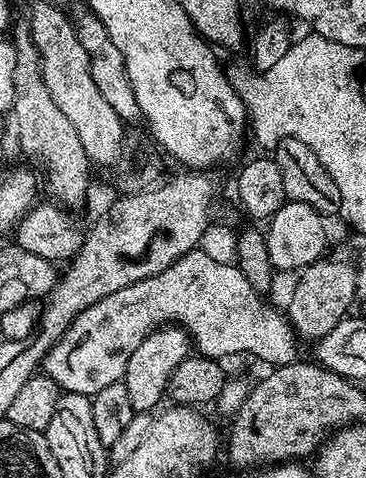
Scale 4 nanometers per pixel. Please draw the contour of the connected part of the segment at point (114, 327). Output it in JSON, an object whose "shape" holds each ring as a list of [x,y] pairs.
{"shape":[[[197,247],[164,267],[164,271],[148,279],[140,279],[140,283],[123,287],[116,291],[116,295],[104,295],[100,303],[80,311],[68,331],[64,331],[62,338],[48,350],[41,368],[47,377],[57,383],[62,393],[79,393],[93,398],[94,394],[104,391],[104,387],[125,378],[132,351],[136,351],[136,347],[140,347],[140,343],[144,343],[144,339],[152,335],[154,329],[172,324],[186,330],[193,348],[201,356],[227,359],[226,357],[234,357],[237,353],[251,353],[252,356],[267,361],[267,366],[287,365],[299,356],[300,341],[285,312],[281,308],[273,309],[266,300],[263,294],[257,293],[248,285],[248,280],[244,279],[237,265],[218,263]]]}

